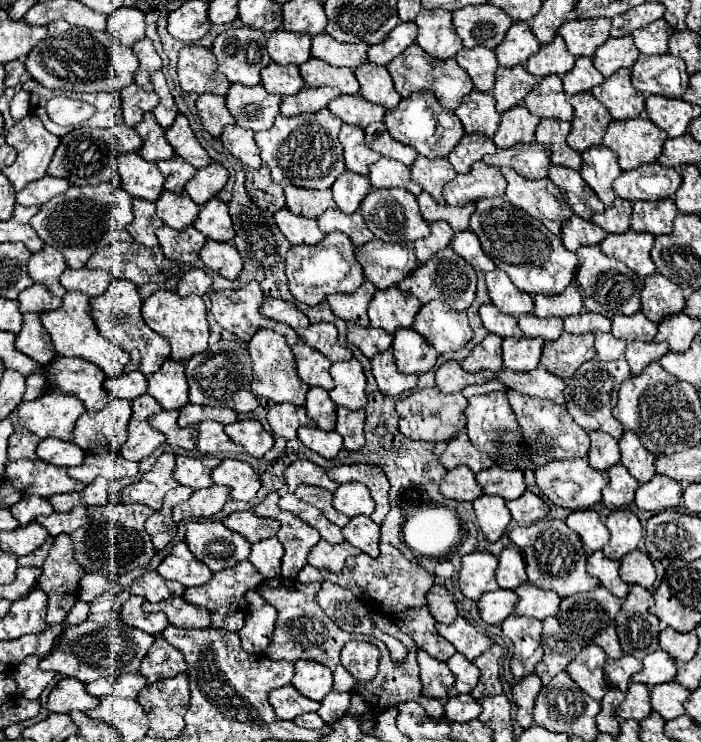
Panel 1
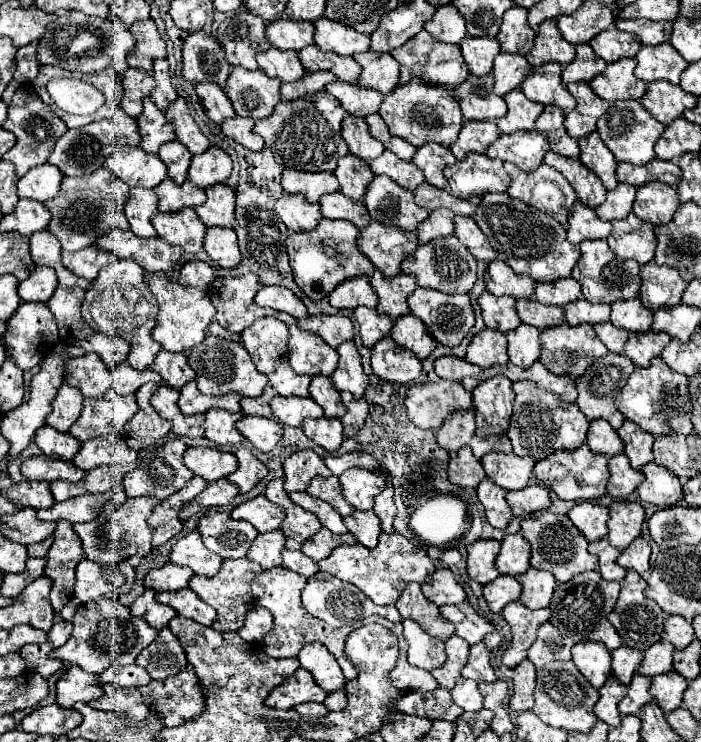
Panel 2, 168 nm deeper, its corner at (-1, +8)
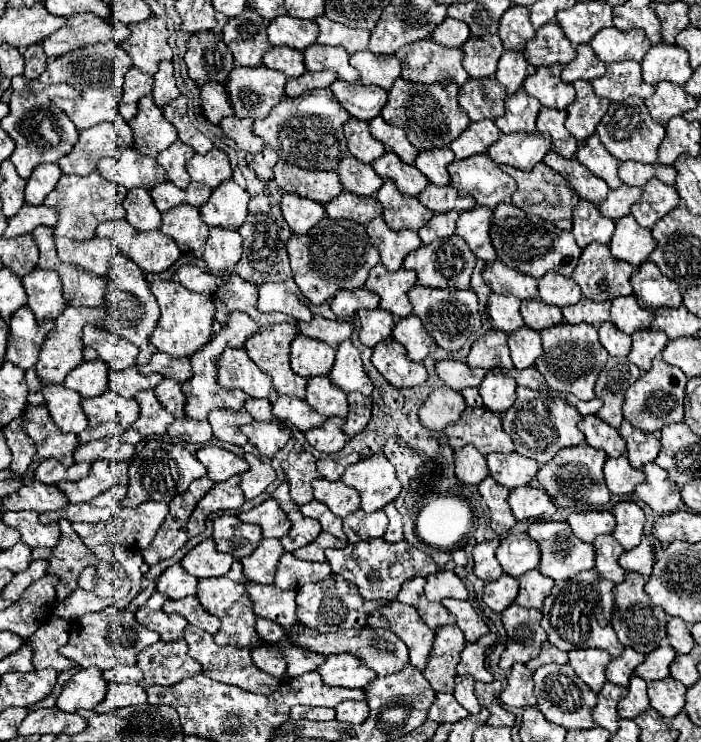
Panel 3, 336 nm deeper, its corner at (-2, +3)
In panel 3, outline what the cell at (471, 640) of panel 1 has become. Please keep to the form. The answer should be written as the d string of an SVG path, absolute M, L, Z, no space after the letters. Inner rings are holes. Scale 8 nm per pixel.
M442 599L442 605L456 617L456 625L462 629L464 639L468 643L478 641L484 633L488 633L490 629L486 627L486 623L478 617L478 613L474 611L474 607L468 601L454 601L454 599Z

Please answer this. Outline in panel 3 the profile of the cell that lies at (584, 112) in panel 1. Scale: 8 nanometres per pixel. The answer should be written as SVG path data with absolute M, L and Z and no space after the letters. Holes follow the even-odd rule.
M578 81L572 85L576 89L576 99L568 107L566 129L578 141L584 141L596 131L596 125L602 119L602 115L608 111L610 101L606 101L606 97L598 97L590 81Z

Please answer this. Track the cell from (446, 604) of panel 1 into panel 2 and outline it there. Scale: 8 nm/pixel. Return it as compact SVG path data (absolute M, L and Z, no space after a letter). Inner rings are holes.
M441 568L431 576L431 584L423 586L423 594L429 602L437 606L461 604L465 600L465 590L457 584L449 568Z

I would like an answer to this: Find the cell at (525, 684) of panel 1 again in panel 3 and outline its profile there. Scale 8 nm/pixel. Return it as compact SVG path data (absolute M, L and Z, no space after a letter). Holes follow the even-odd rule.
M516 663L516 665L510 669L508 687L502 691L500 699L502 699L504 705L508 705L508 707L518 707L518 709L536 705L532 671L530 671L526 665Z

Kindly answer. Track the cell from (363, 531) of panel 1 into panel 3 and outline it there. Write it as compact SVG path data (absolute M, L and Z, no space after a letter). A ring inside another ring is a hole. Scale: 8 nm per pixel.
M358 509L344 517L344 533L348 535L348 543L382 537L386 533L386 525L388 525L388 517L382 509L374 513L364 513Z

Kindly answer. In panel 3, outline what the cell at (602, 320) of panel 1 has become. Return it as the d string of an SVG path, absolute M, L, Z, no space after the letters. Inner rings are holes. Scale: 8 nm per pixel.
M582 297L578 301L578 305L572 307L564 307L562 309L566 323L578 325L578 323L590 323L590 325L600 325L604 321L608 321L610 317L610 301L592 301Z

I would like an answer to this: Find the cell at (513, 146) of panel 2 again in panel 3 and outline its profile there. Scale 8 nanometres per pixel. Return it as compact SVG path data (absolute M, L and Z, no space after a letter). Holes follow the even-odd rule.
M500 133L498 141L488 147L488 155L498 165L510 165L530 171L550 151L550 135L542 133Z

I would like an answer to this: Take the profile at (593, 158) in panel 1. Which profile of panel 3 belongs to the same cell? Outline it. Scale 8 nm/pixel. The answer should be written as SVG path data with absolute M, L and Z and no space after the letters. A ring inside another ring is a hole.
M596 133L580 143L576 159L582 161L594 175L602 177L608 183L608 187L616 189L622 185L618 177L618 161L606 151L606 147L602 147L602 141Z

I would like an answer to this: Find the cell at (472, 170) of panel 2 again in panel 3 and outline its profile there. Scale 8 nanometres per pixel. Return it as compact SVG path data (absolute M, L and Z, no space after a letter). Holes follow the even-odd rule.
M486 153L472 155L462 161L454 159L448 173L458 195L472 195L478 205L488 209L508 201L516 191L514 179L506 175Z

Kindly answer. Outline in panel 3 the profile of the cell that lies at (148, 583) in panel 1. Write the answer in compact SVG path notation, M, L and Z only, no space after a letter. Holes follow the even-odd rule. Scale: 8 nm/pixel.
M180 563L168 567L156 581L156 591L164 593L168 599L182 599L188 595L196 595L198 579L190 575Z

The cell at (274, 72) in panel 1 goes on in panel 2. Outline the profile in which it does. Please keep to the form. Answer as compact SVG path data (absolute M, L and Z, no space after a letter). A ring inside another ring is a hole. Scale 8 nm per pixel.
M269 48L267 52L261 52L257 56L257 62L267 76L279 78L281 82L295 82L305 76L305 68L301 66L297 52L293 50Z

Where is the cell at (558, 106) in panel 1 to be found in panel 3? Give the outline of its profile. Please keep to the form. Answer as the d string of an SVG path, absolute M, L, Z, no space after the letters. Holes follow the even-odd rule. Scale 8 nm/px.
M560 63L538 67L536 73L524 79L524 91L536 97L544 107L566 109L574 101L574 87L560 79L560 71Z

